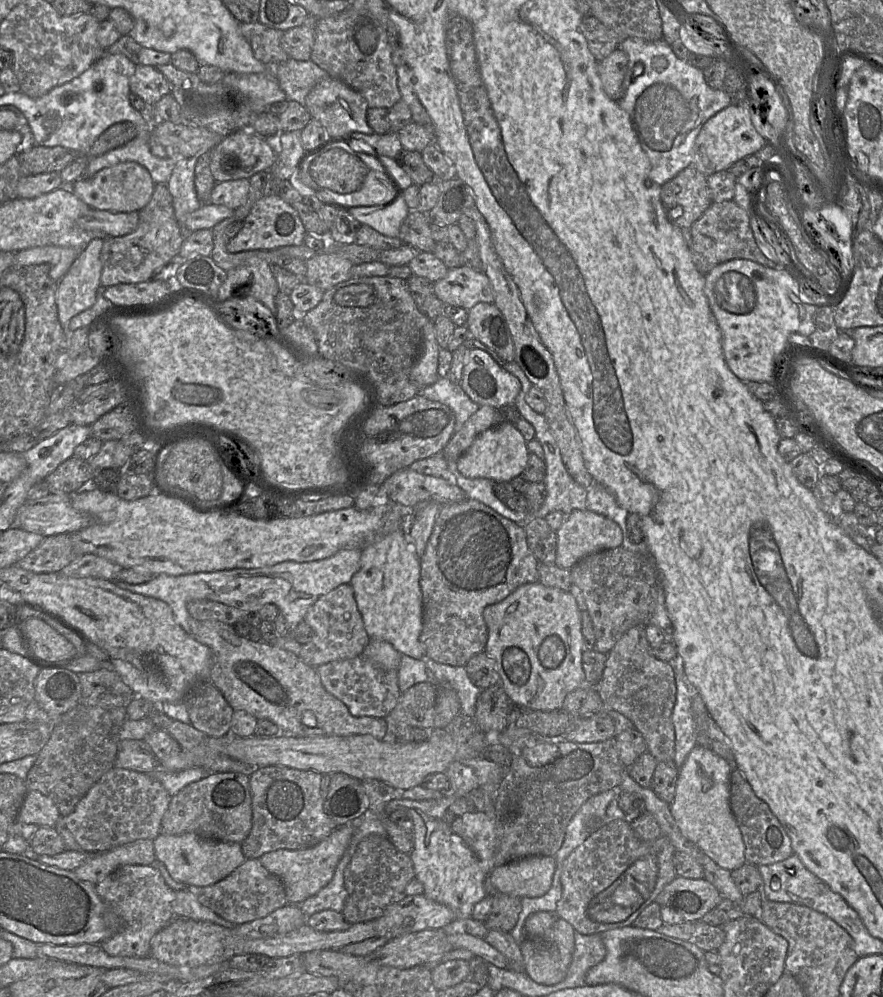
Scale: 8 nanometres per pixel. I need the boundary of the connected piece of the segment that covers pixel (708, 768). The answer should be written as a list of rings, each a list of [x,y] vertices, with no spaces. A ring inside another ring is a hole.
[[[696,745],[678,769],[676,791],[669,804],[683,836],[703,850],[720,867],[732,871],[746,863],[745,845],[730,805],[733,764],[710,747]]]

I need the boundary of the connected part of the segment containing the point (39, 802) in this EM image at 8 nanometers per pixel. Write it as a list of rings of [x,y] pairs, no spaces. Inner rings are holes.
[[[38,791],[27,792],[17,820],[39,827],[56,827],[58,832],[60,828],[64,827],[64,819],[52,799]]]

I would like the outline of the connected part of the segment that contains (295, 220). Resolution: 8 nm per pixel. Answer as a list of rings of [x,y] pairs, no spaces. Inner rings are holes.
[[[279,195],[262,196],[243,221],[242,229],[227,243],[227,251],[238,253],[250,250],[274,250],[303,244],[306,230],[298,212]]]

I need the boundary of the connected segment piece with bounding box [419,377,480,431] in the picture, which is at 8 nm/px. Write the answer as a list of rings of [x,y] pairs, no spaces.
[[[440,377],[435,383],[421,389],[419,394],[451,408],[455,415],[455,431],[460,430],[480,407],[468,397],[460,384],[453,383],[448,377]]]

